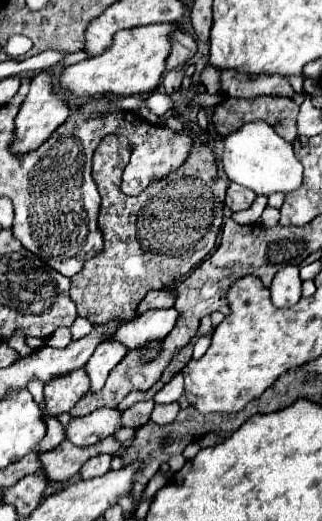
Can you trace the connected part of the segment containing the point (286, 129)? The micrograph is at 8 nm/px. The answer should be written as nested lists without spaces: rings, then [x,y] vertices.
[[[223,96],[223,102],[217,104],[213,108],[213,116],[211,122],[215,126],[215,132],[221,136],[229,136],[233,130],[239,130],[239,126],[253,122],[253,120],[265,120],[267,124],[271,124],[277,134],[281,134],[285,140],[295,140],[297,138],[297,112],[299,106],[291,100],[291,98],[283,98],[283,96],[257,96],[253,100],[237,100],[237,98],[229,98]]]

